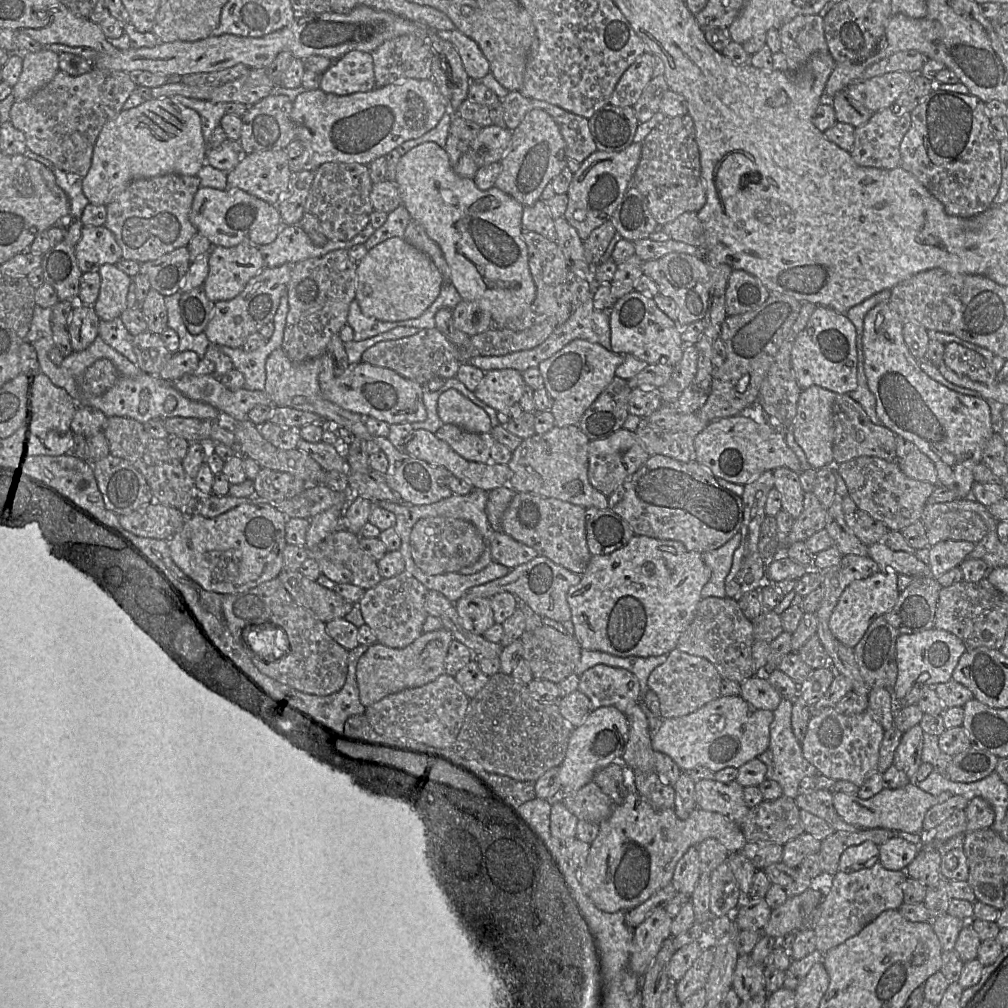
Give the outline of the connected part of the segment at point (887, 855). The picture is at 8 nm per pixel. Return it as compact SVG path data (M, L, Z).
M892 837L879 845L879 861L889 870L904 870L914 860L920 850L920 844L903 837Z

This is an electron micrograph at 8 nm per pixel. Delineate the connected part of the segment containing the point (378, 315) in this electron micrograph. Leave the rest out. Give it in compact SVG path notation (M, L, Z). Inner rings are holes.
M389 238L366 253L356 270L355 299L362 313L380 321L403 321L421 316L436 300L443 278L433 261L404 238Z

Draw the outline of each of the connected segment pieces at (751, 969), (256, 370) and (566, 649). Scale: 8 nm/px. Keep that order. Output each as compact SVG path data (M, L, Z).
M750 954L739 955L733 973L732 988L741 1001L748 1001L756 996L768 998L764 968L764 964L755 962Z
M284 293L272 320L274 332L262 347L246 352L242 348L219 347L232 361L233 368L240 371L244 378L244 388L251 391L264 391L266 383L265 363L270 353L282 347L286 317L289 311L288 295Z
M542 624L521 637L523 659L528 662L534 679L556 684L574 673L583 648L568 633Z

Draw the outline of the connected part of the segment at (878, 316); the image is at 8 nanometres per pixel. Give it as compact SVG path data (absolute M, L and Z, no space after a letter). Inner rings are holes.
M881 302L865 315L862 335L864 370L870 391L876 399L876 414L882 425L894 434L911 441L934 463L940 485L954 487L960 498L971 497L974 468L982 462L982 454L994 431L991 409L983 397L953 391L928 376L907 348L903 338L904 321L892 308L891 302Z

